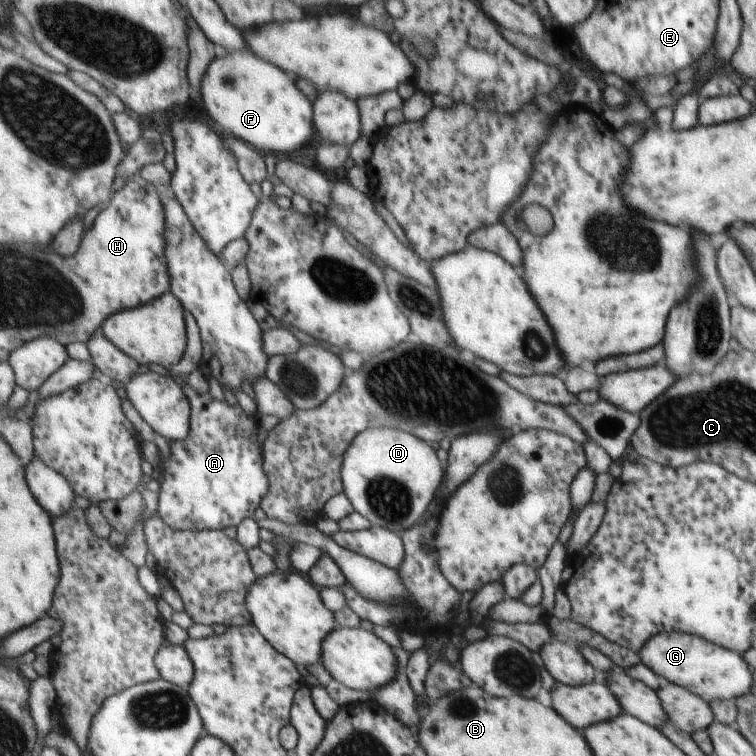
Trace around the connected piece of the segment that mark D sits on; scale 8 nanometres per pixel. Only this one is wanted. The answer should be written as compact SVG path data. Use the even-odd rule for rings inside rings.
M368 427L354 437L350 447L342 457L340 468L342 493L350 501L352 508L361 513L372 526L385 528L395 535L407 531L425 513L439 482L441 482L441 464L435 452L411 433L395 427Z

